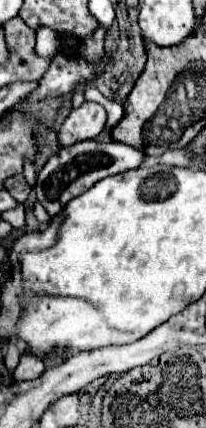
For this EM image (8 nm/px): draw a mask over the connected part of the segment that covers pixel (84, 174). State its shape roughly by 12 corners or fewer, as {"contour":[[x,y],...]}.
{"contour":[[91,139],[41,169],[37,201],[51,217],[109,175],[137,169],[141,149]]}

